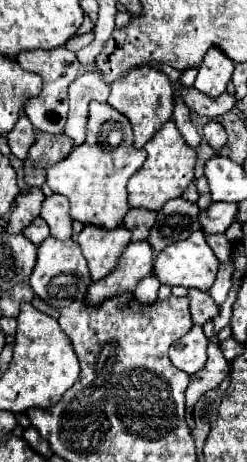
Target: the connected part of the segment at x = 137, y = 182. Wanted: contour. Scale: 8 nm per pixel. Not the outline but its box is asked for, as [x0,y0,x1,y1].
[129,119,197,211]

